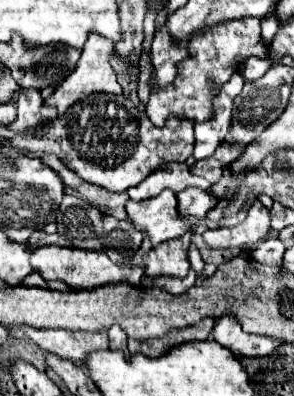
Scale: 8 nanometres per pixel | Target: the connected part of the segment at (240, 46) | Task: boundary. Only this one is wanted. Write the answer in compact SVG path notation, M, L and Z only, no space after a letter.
M254 17L234 19L234 21L226 21L220 25L194 31L192 37L188 39L188 57L176 65L178 69L176 79L166 87L152 89L148 105L146 105L148 119L156 127L162 127L170 115L188 117L192 121L206 121L208 117L212 117L214 95L210 93L210 87L224 85L232 77L232 73L242 69L248 57L266 59L268 55L272 55L270 43L262 39L260 19L254 19Z

